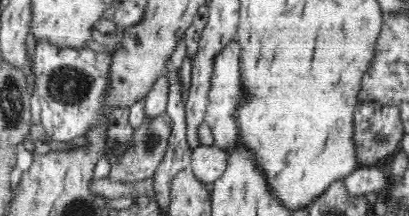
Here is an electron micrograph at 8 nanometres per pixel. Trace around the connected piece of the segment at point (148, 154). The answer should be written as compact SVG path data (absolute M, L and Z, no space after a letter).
M166 113L154 120L144 117L140 128L134 129L126 154L120 156L118 164L111 166L108 177L122 184L152 179L164 159L171 132L171 119Z

